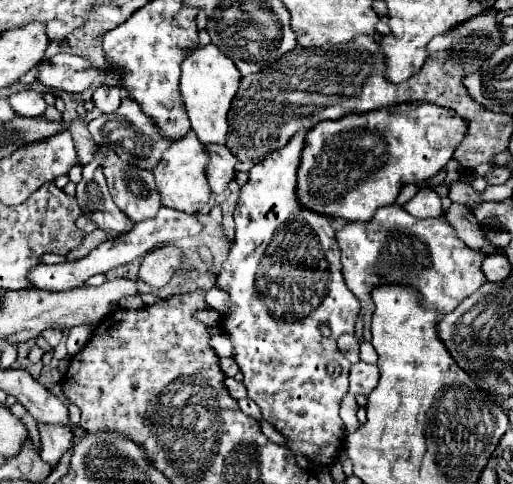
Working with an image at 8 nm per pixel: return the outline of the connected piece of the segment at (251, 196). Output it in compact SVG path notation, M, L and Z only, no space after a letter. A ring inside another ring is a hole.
M298 131L286 147L270 153L250 169L250 179L242 187L238 205L234 209L234 243L230 247L228 259L222 263L216 283L230 293L232 307L226 315L224 329L234 343L234 361L244 373L248 397L260 407L262 417L290 439L290 449L296 455L306 455L316 463L330 465L338 461L338 449L344 445L338 409L340 399L348 393L350 369L350 363L336 347L336 339L342 333L354 333L360 303L348 291L342 279L340 249L336 243L332 217L316 213L298 201L298 167L306 145L306 135L308 131ZM320 323L330 325L330 337L320 335ZM330 361L342 365L342 375L328 375L326 367Z

